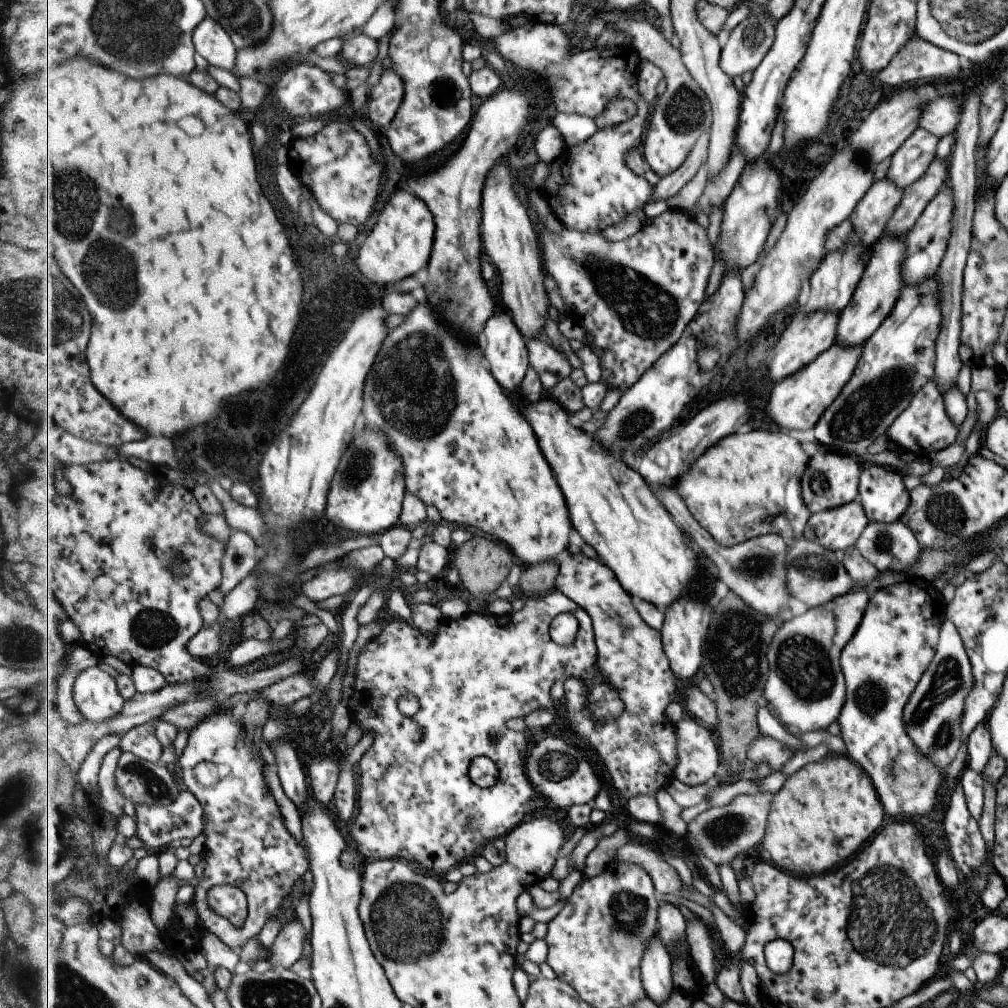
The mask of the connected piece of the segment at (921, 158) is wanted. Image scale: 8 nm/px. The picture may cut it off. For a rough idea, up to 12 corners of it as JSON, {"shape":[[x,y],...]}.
{"shape":[[918,126],[890,156],[885,178],[901,190],[934,159],[938,140]]}

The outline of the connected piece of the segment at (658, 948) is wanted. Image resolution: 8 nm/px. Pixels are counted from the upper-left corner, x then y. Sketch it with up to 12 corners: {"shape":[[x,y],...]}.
{"shape":[[659,932],[641,970],[649,998],[667,1002],[675,990],[672,956]]}

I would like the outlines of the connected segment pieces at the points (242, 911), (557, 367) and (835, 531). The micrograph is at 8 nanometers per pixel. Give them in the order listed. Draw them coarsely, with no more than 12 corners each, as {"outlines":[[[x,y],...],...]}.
{"outlines":[[[235,885],[210,890],[210,905],[237,928],[248,896]],[[526,338],[530,364],[547,393],[571,376],[573,366],[559,348]],[[859,501],[812,513],[804,537],[839,555],[869,520]]]}

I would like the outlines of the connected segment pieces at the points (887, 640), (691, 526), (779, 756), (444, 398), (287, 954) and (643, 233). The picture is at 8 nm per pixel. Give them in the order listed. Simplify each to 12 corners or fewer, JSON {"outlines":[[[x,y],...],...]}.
{"outlines":[[[919,578],[868,595],[840,652],[845,756],[884,814],[927,816],[943,773],[902,710],[946,603]],[[675,486],[656,488],[718,578],[749,606],[789,616],[789,547],[769,533],[724,547]],[[766,735],[750,744],[753,763],[767,761],[772,774],[794,755],[781,741]],[[421,304],[363,421],[407,492],[527,566],[574,526],[531,423]],[[285,923],[267,965],[291,966],[306,952],[307,930]],[[668,208],[628,239],[541,227],[545,268],[609,387],[707,298],[708,230]]]}

